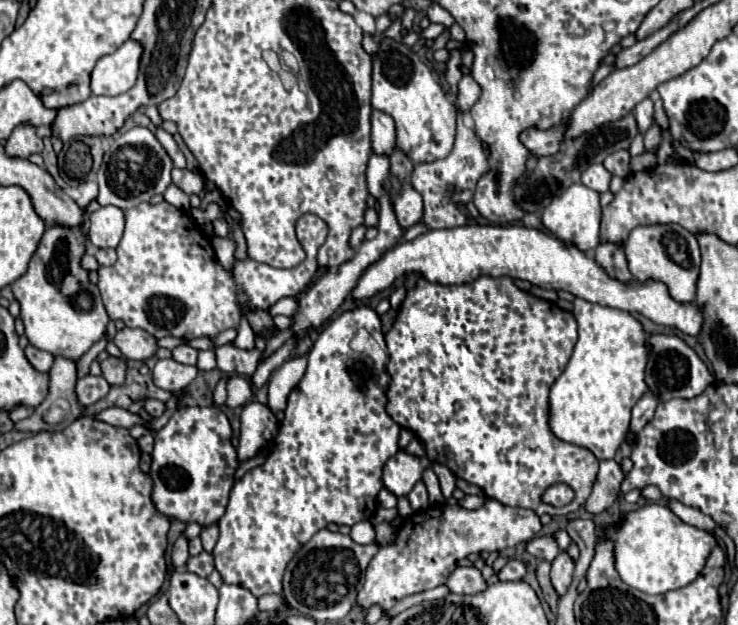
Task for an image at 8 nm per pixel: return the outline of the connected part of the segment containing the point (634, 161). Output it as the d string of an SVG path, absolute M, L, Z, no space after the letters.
M645 152L637 157L632 157L630 161L630 168L633 172L650 170L654 168L657 164L656 156L650 152Z

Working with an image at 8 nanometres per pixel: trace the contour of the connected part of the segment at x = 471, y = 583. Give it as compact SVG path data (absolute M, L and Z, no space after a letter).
M459 566L447 580L447 586L455 594L479 594L487 588L481 572L475 566Z

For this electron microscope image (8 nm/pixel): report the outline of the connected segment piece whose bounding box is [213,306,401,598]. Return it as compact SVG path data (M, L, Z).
M357 306L353 310L347 310L347 312L341 312L337 318L333 318L325 330L319 334L319 338L315 340L311 352L309 352L309 362L307 362L307 370L301 378L301 382L293 388L293 392L289 394L289 404L285 408L285 420L281 422L279 426L279 434L275 436L275 446L273 446L273 452L269 454L269 458L265 460L265 464L261 466L255 466L253 470L245 472L245 476L241 480L235 482L233 490L231 490L231 498L229 498L229 504L227 504L227 512L225 516L219 520L219 540L213 548L213 558L215 558L215 568L219 570L223 582L227 584L243 584L245 588L249 588L257 598L263 596L263 594L281 594L281 578L283 578L283 572L285 572L285 566L287 562L295 556L295 552L311 540L311 536L317 532L317 530L323 530L329 522L343 522L347 526L353 526L361 520L369 520L375 510L377 510L377 494L381 490L381 470L383 470L383 464L387 462L387 458L391 458L393 454L399 452L399 424L393 422L393 418L385 412L385 402L387 402L387 396L385 396L385 390L387 390L387 380L375 380L373 376L373 370L371 366L367 366L361 358L357 358L353 354L353 350L349 348L349 340L353 338L353 334L359 330L359 328L365 328L369 330L371 336L381 336L381 322L379 322L379 316L373 308L369 306Z

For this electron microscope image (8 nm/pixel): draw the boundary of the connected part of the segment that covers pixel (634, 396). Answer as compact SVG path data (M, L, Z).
M575 298L573 314L579 324L579 340L573 348L573 354L563 370L563 374L551 386L551 430L565 442L589 448L599 460L609 460L615 456L619 444L625 440L631 420L633 404L647 392L645 384L645 366L651 354L647 346L647 334L639 320L635 320L625 310L607 308L601 304Z

